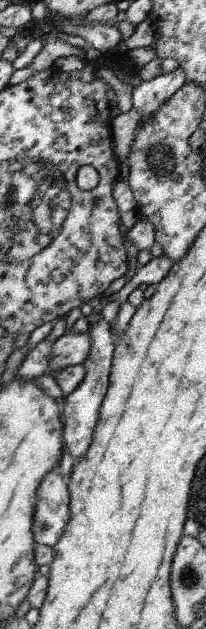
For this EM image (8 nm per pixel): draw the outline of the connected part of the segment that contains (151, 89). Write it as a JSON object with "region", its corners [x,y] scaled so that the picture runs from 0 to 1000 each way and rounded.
{"region":[[[864,107],[830,116],[767,119],[752,126],[689,129],[641,143],[650,172],[684,181],[684,194],[748,186],[748,180],[903,134],[893,110]]]}

